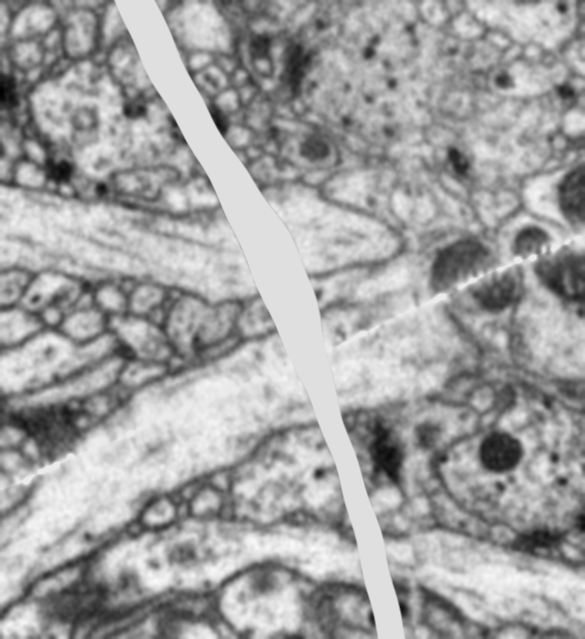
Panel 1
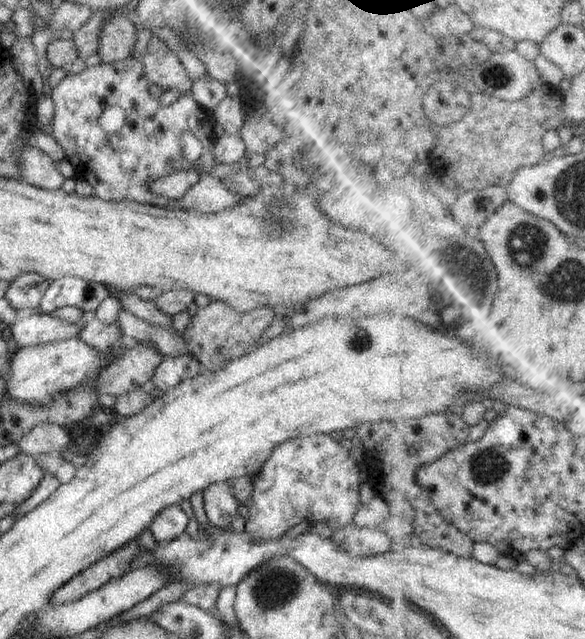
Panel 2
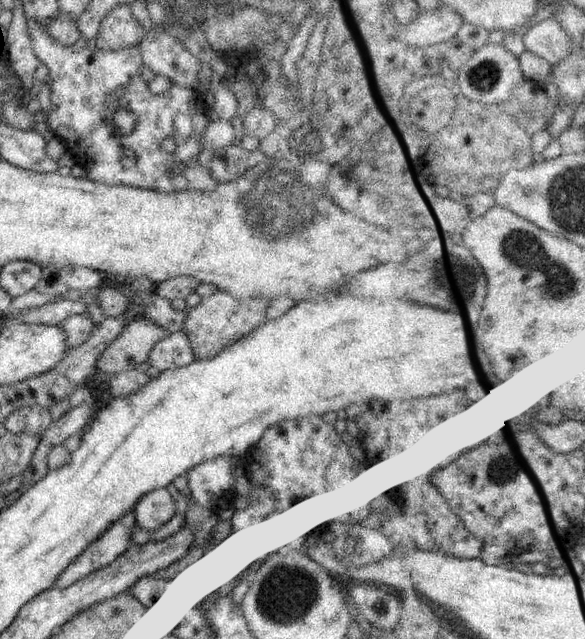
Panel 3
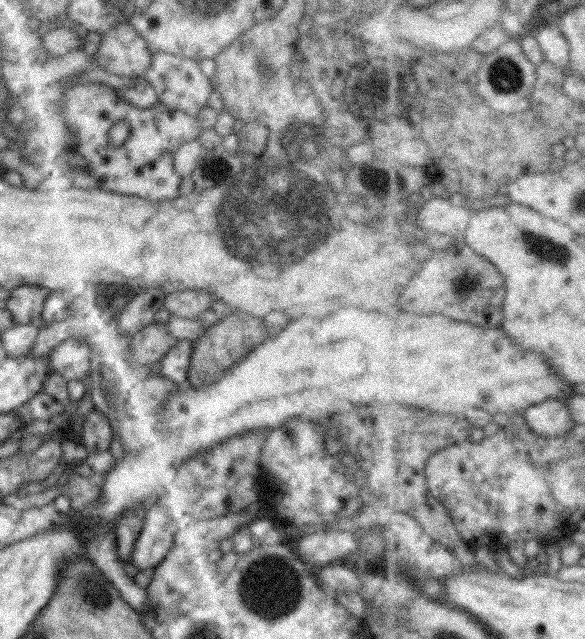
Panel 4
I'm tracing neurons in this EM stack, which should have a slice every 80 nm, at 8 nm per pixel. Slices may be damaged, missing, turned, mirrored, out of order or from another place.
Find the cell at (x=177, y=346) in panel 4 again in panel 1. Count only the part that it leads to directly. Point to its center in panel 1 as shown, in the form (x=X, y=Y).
(x=135, y=374)

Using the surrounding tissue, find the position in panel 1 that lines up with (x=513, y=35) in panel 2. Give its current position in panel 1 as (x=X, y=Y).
(x=526, y=38)

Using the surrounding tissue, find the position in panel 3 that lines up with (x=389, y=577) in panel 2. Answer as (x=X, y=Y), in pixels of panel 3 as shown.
(x=399, y=573)

